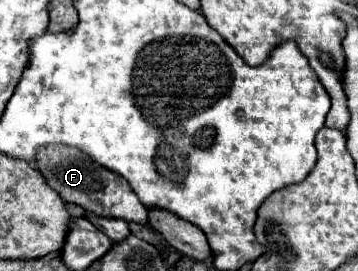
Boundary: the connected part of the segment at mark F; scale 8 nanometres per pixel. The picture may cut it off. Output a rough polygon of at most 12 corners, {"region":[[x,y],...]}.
{"region":[[45,145],[37,169],[67,203],[147,223],[127,179],[69,145]]}

